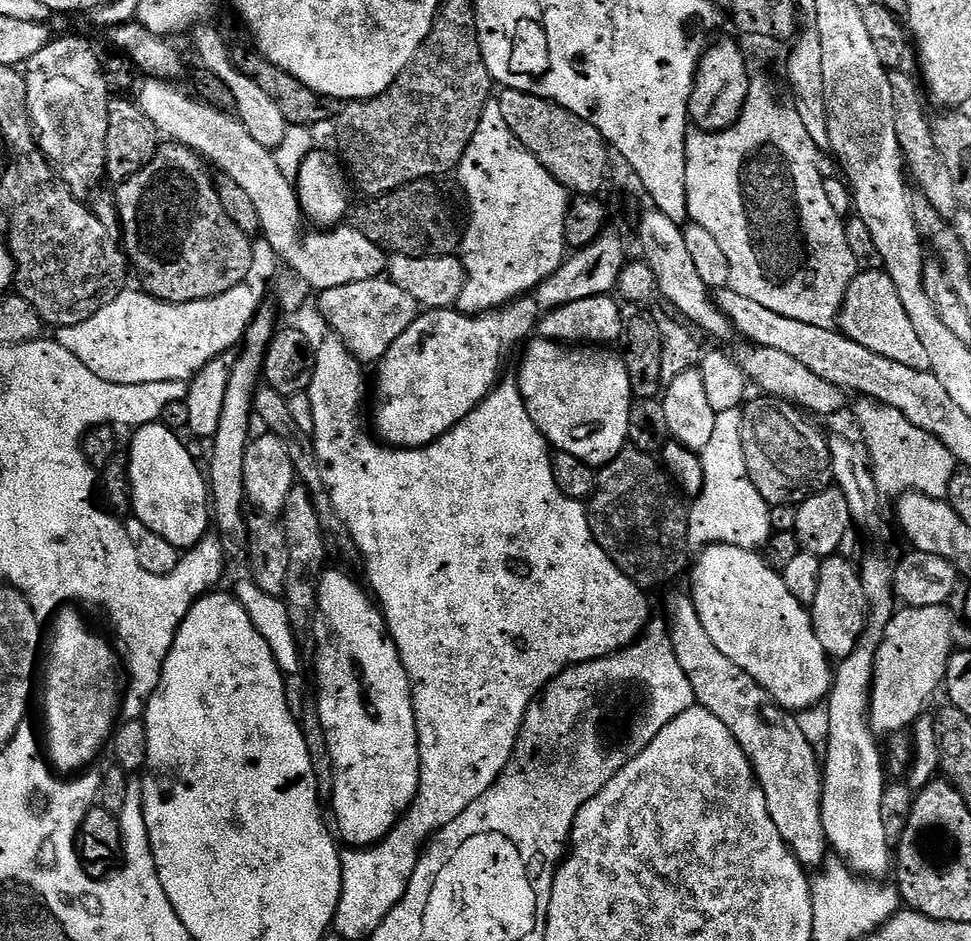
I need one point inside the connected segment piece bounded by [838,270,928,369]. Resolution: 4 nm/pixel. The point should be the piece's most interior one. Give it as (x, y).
(872, 314)

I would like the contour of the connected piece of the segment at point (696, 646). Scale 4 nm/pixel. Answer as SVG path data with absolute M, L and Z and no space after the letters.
M687 591L669 594L666 619L674 655L678 657L682 670L686 670L690 686L694 686L696 704L710 710L714 718L720 719L726 730L734 734L734 742L742 746L742 754L746 754L752 763L756 781L766 794L770 818L774 818L778 834L782 834L786 846L805 869L819 869L830 852L826 830L822 826L820 805L824 793L822 764L817 749L806 742L806 734L802 734L799 719L784 715L777 720L768 720L764 713L764 707L770 704L768 693L758 686L758 682L754 682L754 678L750 678L750 674L746 674L746 670L742 670L742 666L734 666L734 662L730 662L730 658L726 658L726 654L714 646Z

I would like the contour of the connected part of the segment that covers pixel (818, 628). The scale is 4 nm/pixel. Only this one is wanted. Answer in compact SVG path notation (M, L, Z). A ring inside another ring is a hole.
M837 554L827 557L821 563L820 573L818 574L818 594L814 598L812 605L810 605L810 611L812 613L814 634L818 634L818 642L822 642L822 650L826 650L829 658L839 662L850 654L854 654L854 650L860 641L860 635L864 633L868 615L868 603L866 602L866 594L862 590L862 582L860 581L857 565L851 559L844 559Z

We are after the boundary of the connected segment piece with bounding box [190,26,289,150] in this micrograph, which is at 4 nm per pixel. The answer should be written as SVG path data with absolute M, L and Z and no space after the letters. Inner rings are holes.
M196 26L190 32L192 44L196 47L201 62L204 63L201 64L203 71L213 72L218 78L222 78L222 82L226 82L226 86L230 86L230 94L234 94L236 103L235 115L250 134L250 138L254 138L254 142L259 142L262 146L277 149L286 136L289 128L288 120L282 118L282 110L278 110L278 106L274 106L274 98L270 98L270 94L266 94L266 90L262 90L262 86L258 86L251 78L246 78L246 74L237 70L232 61L230 44L224 41L223 34L216 28L208 27L212 26Z

